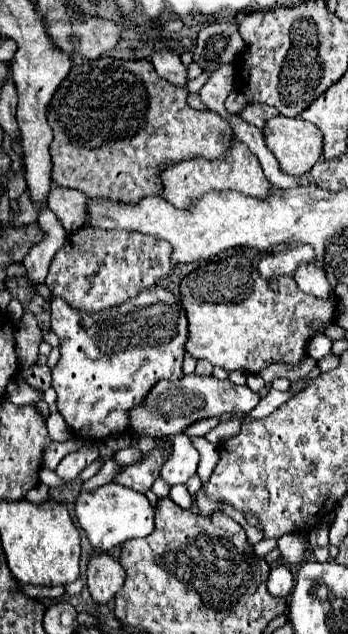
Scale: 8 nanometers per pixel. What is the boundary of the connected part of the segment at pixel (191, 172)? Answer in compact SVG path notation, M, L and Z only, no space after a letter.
M232 140L230 148L226 150L224 158L218 160L206 160L206 158L190 158L182 162L174 162L172 166L166 166L160 174L162 182L162 198L172 202L176 208L190 206L196 198L210 190L238 190L242 194L250 194L254 198L266 198L270 192L270 182L262 174L262 168L258 166L258 158L250 152L250 148L240 142Z

